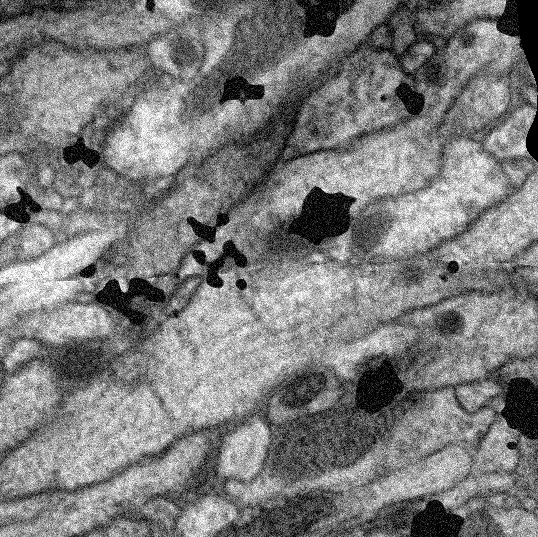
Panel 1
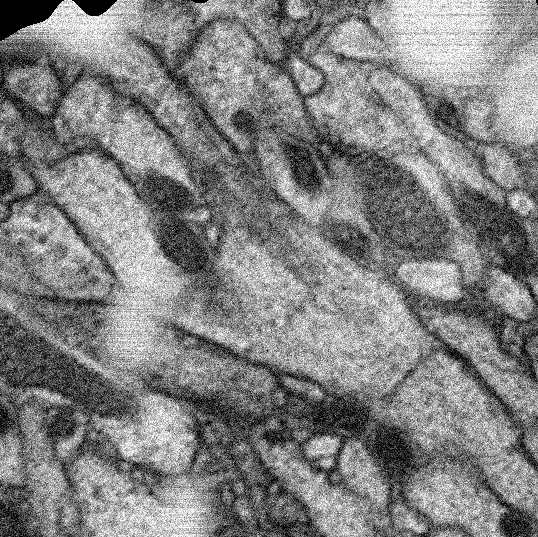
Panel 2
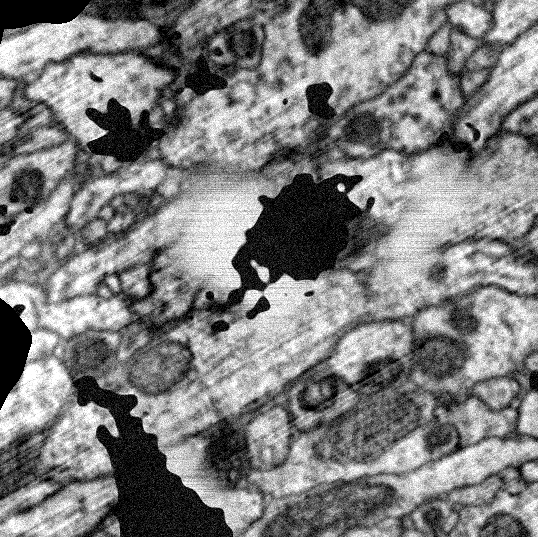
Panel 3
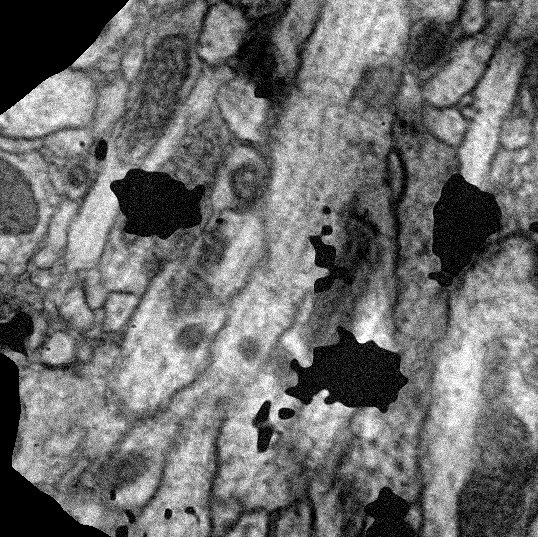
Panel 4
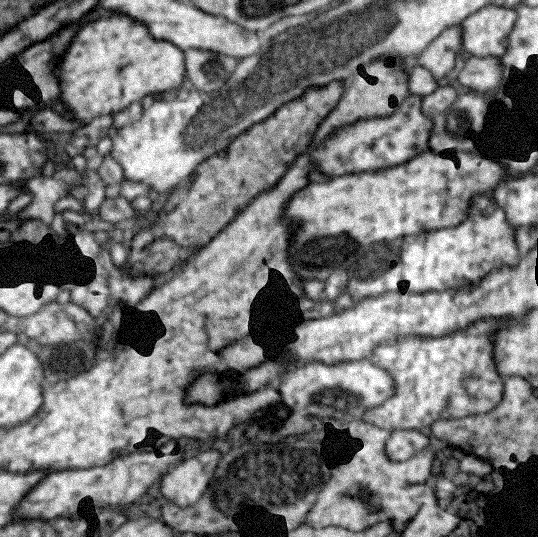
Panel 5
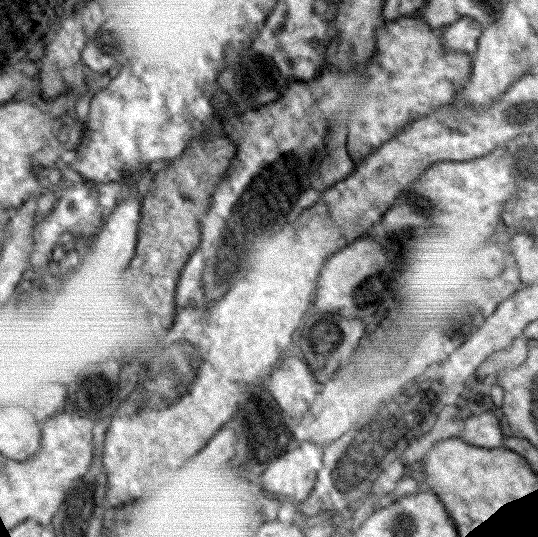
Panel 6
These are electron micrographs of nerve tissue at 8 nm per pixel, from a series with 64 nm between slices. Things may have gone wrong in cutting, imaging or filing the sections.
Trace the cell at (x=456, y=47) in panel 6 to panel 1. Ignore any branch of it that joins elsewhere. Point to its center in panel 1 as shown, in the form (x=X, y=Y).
(x=516, y=171)

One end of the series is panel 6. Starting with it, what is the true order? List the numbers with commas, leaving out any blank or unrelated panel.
6, 3, 4, 1, 2, 5

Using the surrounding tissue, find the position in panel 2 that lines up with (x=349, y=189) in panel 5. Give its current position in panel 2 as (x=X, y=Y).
(x=108, y=245)

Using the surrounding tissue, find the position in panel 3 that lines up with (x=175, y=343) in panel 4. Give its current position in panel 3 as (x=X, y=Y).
(x=484, y=330)

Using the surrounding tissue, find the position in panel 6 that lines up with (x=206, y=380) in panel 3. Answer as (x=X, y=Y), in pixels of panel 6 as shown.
(x=218, y=366)

